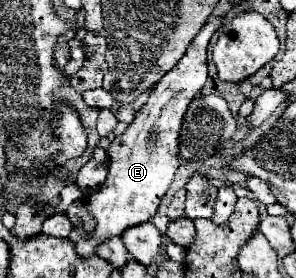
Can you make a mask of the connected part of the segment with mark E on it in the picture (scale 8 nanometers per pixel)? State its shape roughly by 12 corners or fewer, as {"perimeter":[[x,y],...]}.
{"perimeter":[[216,18],[106,148],[108,178],[84,198],[96,246],[150,222],[180,166],[180,126],[208,78]]}

